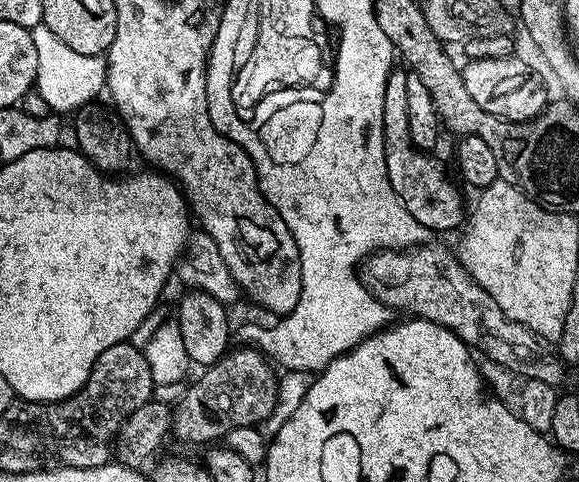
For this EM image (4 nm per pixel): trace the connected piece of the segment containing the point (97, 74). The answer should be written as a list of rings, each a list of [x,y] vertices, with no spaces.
[[[45,23],[30,28],[35,51],[38,54],[35,91],[43,97],[52,112],[59,115],[75,113],[79,108],[88,106],[106,88],[106,69],[108,60],[102,55],[89,55],[70,49]]]

